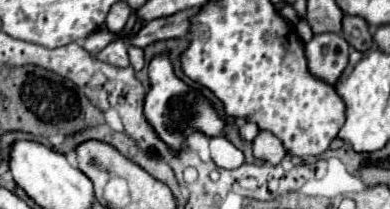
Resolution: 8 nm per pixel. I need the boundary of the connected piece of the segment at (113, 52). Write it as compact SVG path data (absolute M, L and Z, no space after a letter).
M115 40L111 44L107 44L95 58L99 58L101 62L107 62L107 64L113 64L113 66L119 66L119 68L125 68L129 66L129 56L127 56L127 44L121 42L121 40Z

